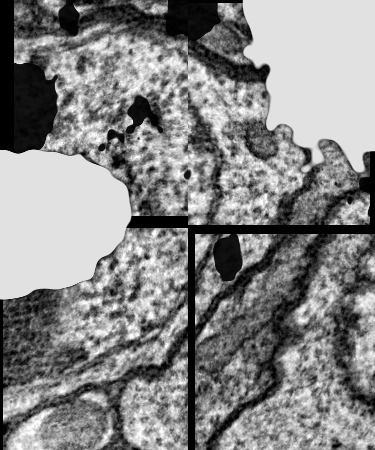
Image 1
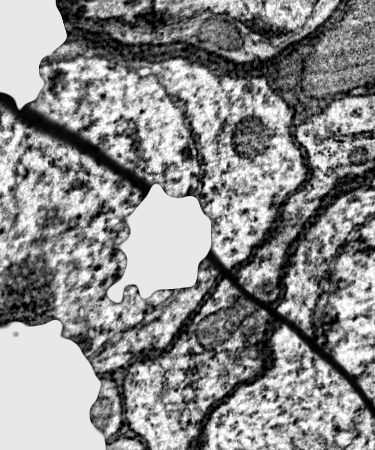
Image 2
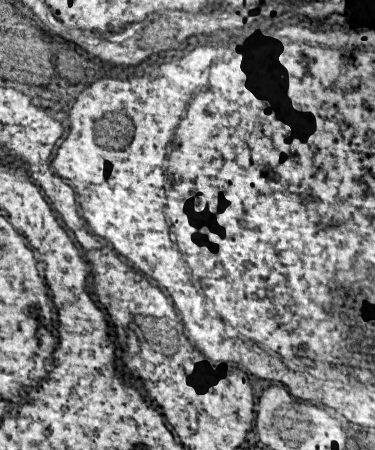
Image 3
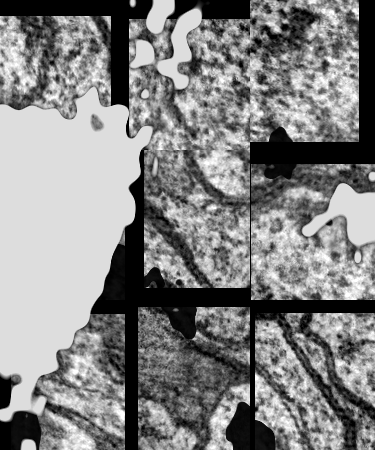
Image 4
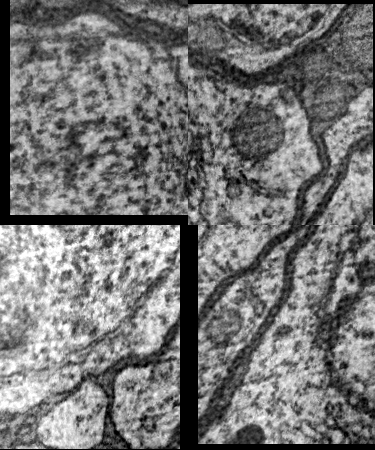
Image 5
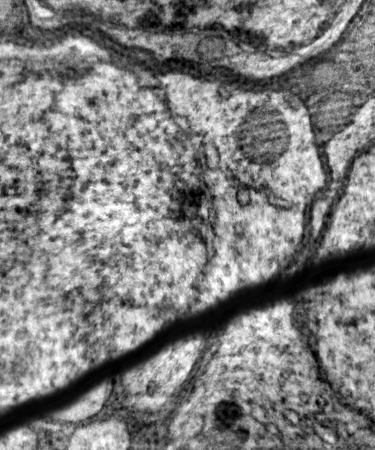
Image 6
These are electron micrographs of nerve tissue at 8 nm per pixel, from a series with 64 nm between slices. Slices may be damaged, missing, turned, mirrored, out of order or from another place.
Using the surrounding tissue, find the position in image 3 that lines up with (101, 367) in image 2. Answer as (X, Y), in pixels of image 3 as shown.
(279, 377)

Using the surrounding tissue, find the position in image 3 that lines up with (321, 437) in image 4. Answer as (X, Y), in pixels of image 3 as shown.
(66, 278)

